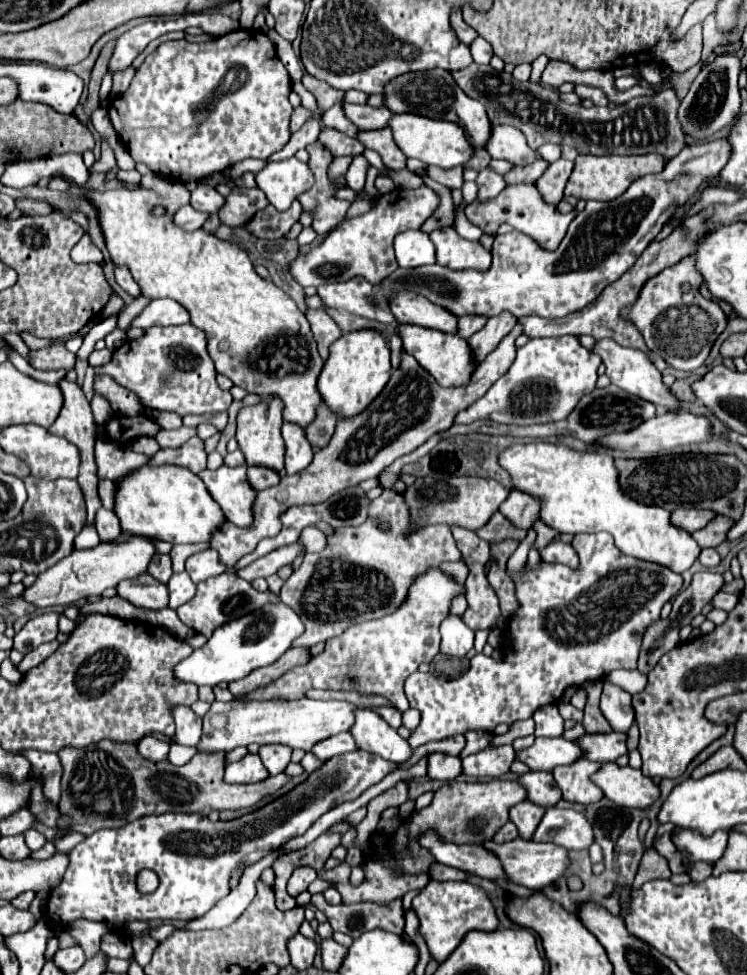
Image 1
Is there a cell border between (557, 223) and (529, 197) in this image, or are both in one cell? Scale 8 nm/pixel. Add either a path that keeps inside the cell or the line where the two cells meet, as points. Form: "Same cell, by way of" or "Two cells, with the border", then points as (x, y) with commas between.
Same cell, by way of (539, 215)

